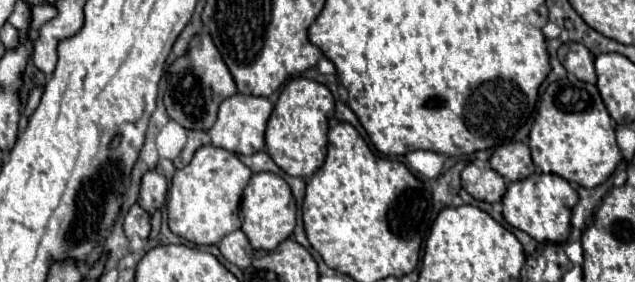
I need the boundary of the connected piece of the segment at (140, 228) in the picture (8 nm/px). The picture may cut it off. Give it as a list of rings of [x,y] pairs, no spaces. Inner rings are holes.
[[[138,203],[132,205],[124,217],[124,233],[126,237],[140,235],[142,239],[146,239],[150,233],[150,215]]]

